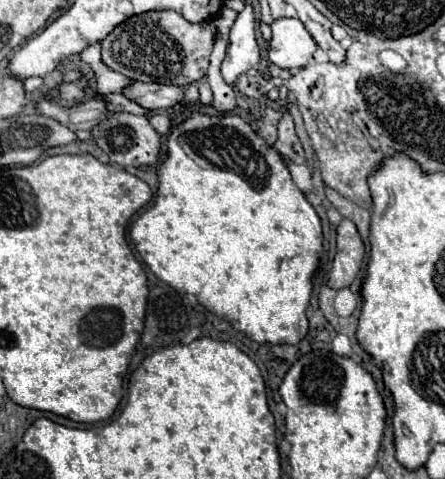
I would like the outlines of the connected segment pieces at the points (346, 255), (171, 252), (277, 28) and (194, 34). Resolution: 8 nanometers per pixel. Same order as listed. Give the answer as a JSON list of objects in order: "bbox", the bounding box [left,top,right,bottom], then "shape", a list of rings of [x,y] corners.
[{"bbox":[329,219,365,289],"shape":[[[343,219],[337,227],[337,255],[329,277],[329,287],[331,289],[349,287],[361,269],[363,257],[365,257],[365,245],[357,233],[355,223]]]},{"bbox":[129,111,323,345],"shape":[[[195,111],[195,113],[191,113],[191,117],[183,125],[175,127],[167,135],[167,159],[163,161],[161,171],[159,171],[159,191],[157,191],[157,197],[155,197],[155,203],[151,207],[147,207],[131,223],[129,236],[135,243],[136,251],[139,251],[139,255],[143,257],[143,261],[149,265],[149,269],[161,281],[165,281],[169,287],[173,287],[181,293],[195,295],[197,301],[207,311],[227,319],[239,333],[247,335],[251,341],[271,343],[271,345],[279,345],[279,343],[295,345],[307,335],[307,331],[309,331],[307,307],[309,307],[309,299],[311,299],[311,293],[313,293],[313,273],[319,265],[319,253],[323,251],[321,221],[319,221],[315,209],[305,199],[305,195],[293,183],[289,169],[285,167],[277,149],[269,147],[241,117],[235,117],[231,113],[211,117],[211,115],[203,115],[203,113]]]},{"bbox":[269,19,317,67],"shape":[[[277,19],[271,25],[273,39],[269,45],[269,61],[283,67],[305,67],[313,53],[317,51],[317,43],[305,25],[299,19]]]},{"bbox":[103,11,215,85],"shape":[[[147,11],[119,23],[103,41],[103,63],[135,81],[159,81],[167,85],[191,85],[207,75],[213,49],[215,21],[185,21],[177,11]]]}]

